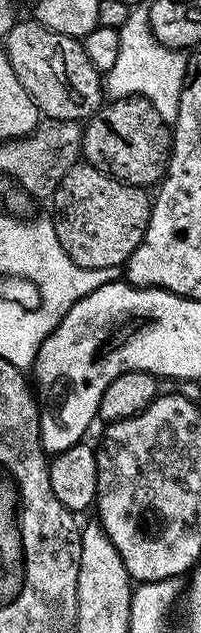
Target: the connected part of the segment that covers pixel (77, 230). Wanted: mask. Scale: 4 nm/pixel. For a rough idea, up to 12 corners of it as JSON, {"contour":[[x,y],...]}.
{"contour":[[79,163],[60,179],[54,230],[72,263],[125,266],[152,197]]}

